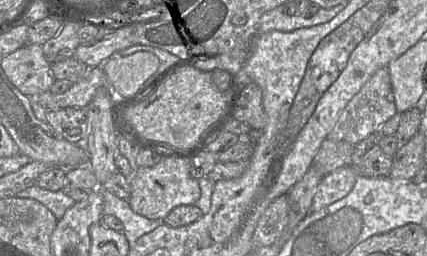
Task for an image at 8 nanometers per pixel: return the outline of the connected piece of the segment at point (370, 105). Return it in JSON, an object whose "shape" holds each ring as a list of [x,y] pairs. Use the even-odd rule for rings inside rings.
{"shape":[[[388,67],[379,68],[349,101],[327,139],[356,145],[397,113]]]}

